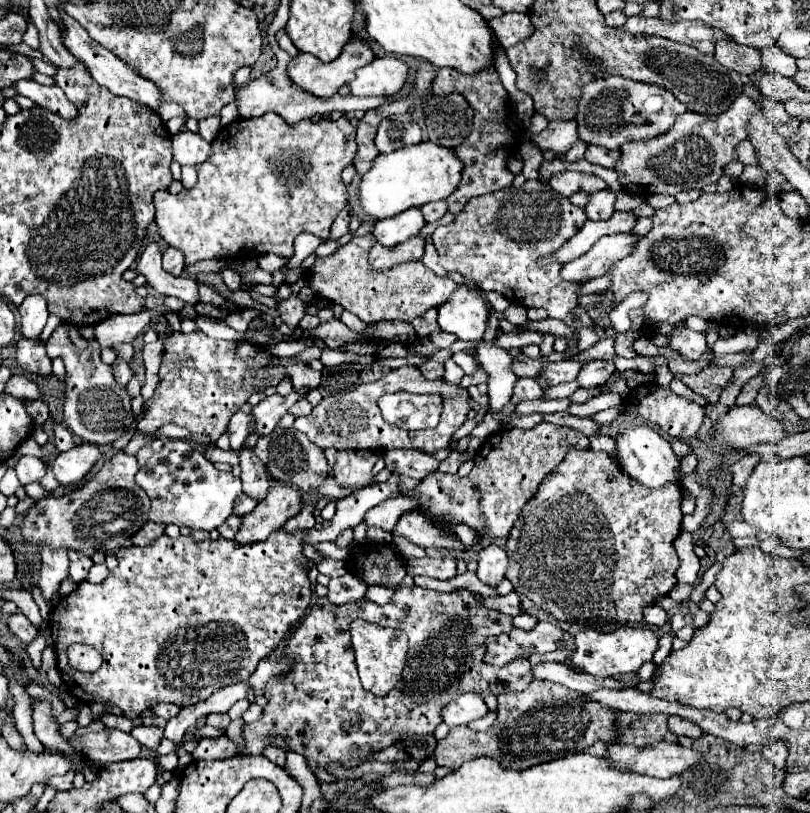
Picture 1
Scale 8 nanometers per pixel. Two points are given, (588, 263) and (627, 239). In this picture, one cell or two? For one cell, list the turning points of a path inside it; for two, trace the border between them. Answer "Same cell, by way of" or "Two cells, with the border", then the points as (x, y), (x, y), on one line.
Same cell, by way of (606, 246)

